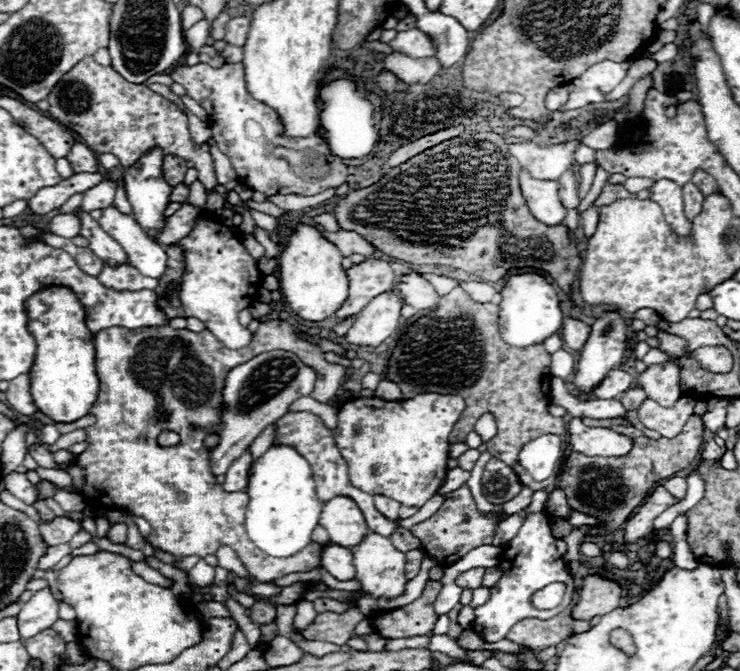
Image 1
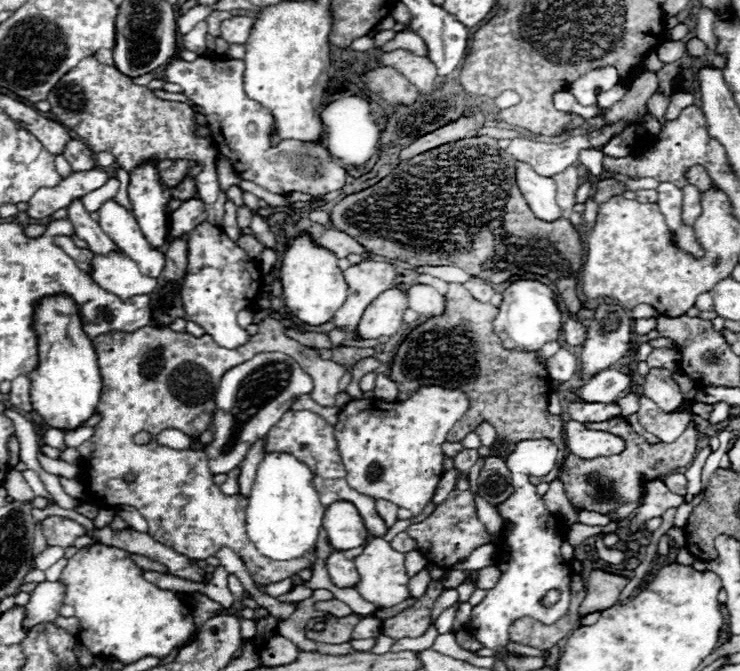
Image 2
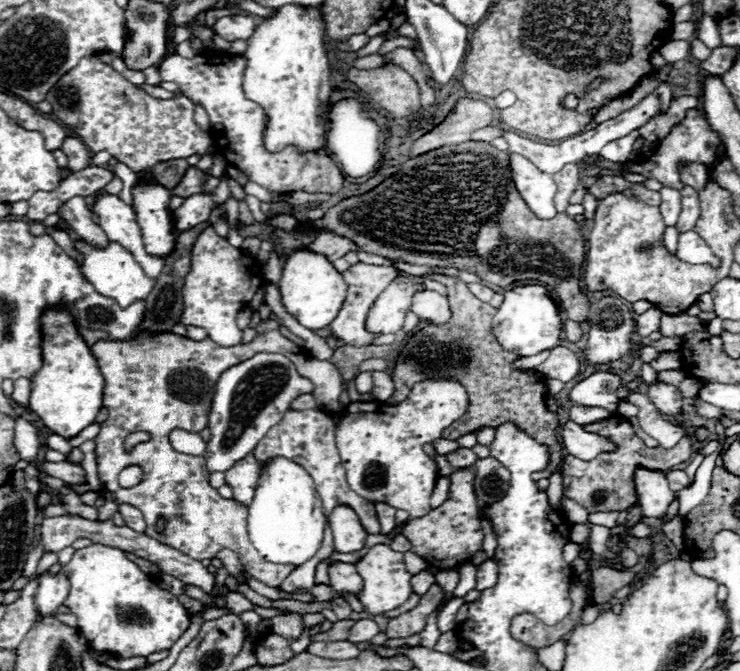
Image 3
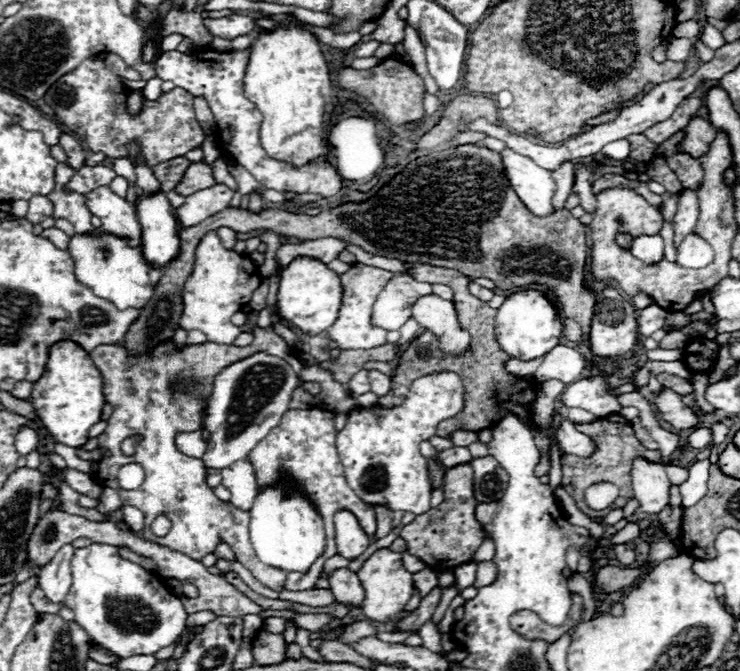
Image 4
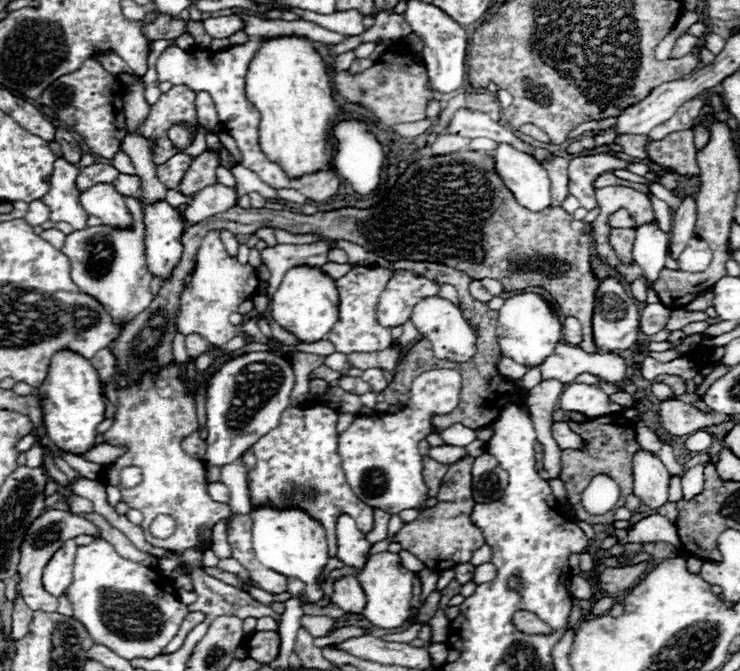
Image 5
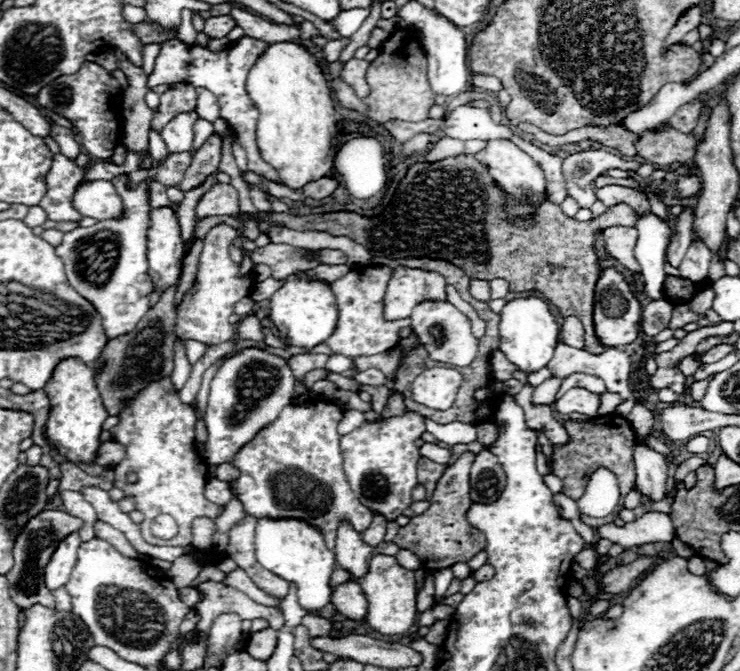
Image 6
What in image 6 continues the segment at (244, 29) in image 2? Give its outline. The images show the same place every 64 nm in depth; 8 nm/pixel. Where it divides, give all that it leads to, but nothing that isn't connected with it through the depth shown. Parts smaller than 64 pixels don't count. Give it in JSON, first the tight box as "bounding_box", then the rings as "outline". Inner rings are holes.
{"bounding_box":[204,16,236,38],"outline":[[[212,16],[206,20],[204,32],[210,38],[224,38],[234,26],[236,26],[236,22],[232,20],[232,16]]]}

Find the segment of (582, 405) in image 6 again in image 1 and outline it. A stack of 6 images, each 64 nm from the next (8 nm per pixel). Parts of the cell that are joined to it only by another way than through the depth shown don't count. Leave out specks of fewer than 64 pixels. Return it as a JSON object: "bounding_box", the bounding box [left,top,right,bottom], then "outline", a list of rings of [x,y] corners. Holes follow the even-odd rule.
{"bounding_box":[592,370,632,400],"outline":[[[612,370],[608,372],[608,376],[604,378],[604,382],[600,384],[600,388],[594,388],[594,396],[592,398],[602,398],[602,400],[610,400],[610,398],[618,398],[618,394],[630,390],[632,386],[632,376],[624,370]]]}

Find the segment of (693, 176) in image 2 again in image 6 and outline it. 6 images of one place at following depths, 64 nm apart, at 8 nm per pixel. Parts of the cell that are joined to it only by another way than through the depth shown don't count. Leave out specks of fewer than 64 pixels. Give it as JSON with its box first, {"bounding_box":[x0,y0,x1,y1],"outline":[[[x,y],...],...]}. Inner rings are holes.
{"bounding_box":[636,128,698,168],"outline":[[[668,128],[664,132],[646,132],[636,144],[638,156],[650,164],[668,166],[678,162],[686,168],[694,166],[696,146],[698,140],[692,136],[692,132],[684,134],[674,128]]]}

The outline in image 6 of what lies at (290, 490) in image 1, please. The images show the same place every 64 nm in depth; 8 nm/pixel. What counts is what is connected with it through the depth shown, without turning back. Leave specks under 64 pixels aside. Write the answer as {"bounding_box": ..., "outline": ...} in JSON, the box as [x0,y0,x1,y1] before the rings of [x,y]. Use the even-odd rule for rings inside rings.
{"bounding_box":[254,518,336,612],"outline":[[[258,518],[254,532],[254,548],[256,548],[256,560],[264,568],[298,586],[298,602],[304,610],[316,612],[330,602],[332,588],[328,586],[328,582],[332,570],[336,570],[336,560],[334,552],[326,548],[324,536],[318,528],[298,518],[282,518],[282,520]]]}

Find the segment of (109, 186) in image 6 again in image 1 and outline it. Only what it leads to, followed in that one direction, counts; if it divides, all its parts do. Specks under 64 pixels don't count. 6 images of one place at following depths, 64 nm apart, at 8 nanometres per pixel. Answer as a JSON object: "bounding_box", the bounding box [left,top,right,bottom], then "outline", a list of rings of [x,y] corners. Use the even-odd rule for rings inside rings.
{"bounding_box":[98,206,168,278],"outline":[[[108,206],[102,210],[102,218],[98,222],[104,232],[108,232],[124,248],[124,252],[128,252],[130,264],[142,276],[160,278],[164,274],[168,260],[166,250],[154,242],[132,216],[120,214],[114,206]]]}

